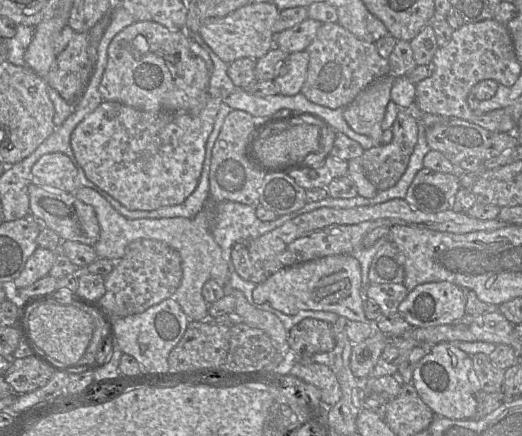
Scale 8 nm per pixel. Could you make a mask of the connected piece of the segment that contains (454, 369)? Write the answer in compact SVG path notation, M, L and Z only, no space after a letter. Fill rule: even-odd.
M452 342L430 346L429 353L416 365L412 384L422 401L435 416L454 420L474 419L477 411L477 393L471 356Z

